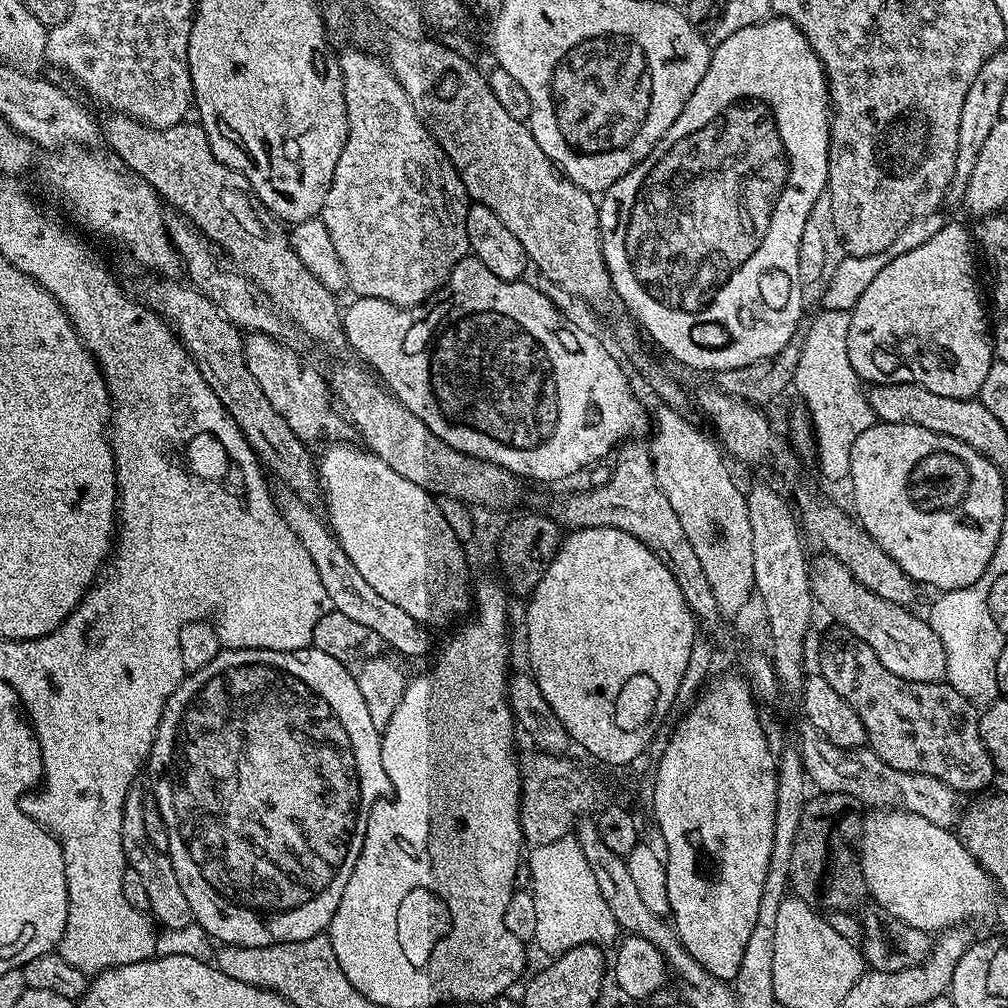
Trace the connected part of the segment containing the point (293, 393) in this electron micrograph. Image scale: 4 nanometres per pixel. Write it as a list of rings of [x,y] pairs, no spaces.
[[[262,332],[244,336],[244,358],[250,374],[254,374],[258,386],[262,386],[262,394],[270,398],[270,406],[274,406],[274,410],[286,418],[286,426],[294,430],[297,438],[313,442],[329,436],[329,441],[339,441],[346,429],[346,420],[334,407],[334,397],[327,379],[323,375],[320,377],[314,369],[307,368],[294,349],[280,342],[277,337],[266,336]]]

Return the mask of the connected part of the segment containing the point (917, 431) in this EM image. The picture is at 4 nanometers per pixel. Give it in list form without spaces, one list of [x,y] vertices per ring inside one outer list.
[[[877,422],[873,424],[870,430],[866,430],[866,434],[862,434],[858,438],[858,442],[854,442],[854,450],[850,450],[848,480],[850,485],[852,484],[852,500],[856,503],[855,519],[872,535],[874,542],[878,542],[878,546],[882,550],[886,550],[886,554],[890,554],[890,558],[894,562],[898,562],[898,566],[903,572],[916,581],[917,585],[929,584],[930,587],[936,588],[935,590],[940,592],[965,588],[974,582],[978,582],[978,578],[982,578],[982,574],[996,549],[996,543],[1002,530],[1002,518],[1006,514],[1006,508],[1004,508],[1004,480],[1000,476],[1003,476],[1001,469],[970,446],[966,446],[966,442],[962,442],[953,436],[938,434],[934,430],[926,430],[922,426],[881,424]]]

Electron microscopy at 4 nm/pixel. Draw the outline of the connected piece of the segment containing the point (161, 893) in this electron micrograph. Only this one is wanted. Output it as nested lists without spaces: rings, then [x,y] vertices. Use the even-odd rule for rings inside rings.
[[[133,786],[126,794],[126,802],[122,806],[122,850],[124,851],[124,859],[127,867],[136,870],[139,877],[142,878],[143,888],[146,890],[147,897],[149,898],[147,911],[150,913],[153,921],[160,928],[186,926],[187,924],[193,923],[190,902],[186,902],[186,894],[182,894],[182,885],[178,883],[178,874],[174,874],[174,866],[172,865],[171,858],[168,857],[168,853],[158,850],[158,846],[154,846],[154,842],[150,842],[150,838],[146,835],[145,799],[145,793],[140,793],[139,787],[136,786]]]

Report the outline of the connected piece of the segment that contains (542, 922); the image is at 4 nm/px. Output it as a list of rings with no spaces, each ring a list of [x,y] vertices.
[[[565,838],[532,848],[529,853],[526,862],[532,875],[530,891],[538,917],[534,943],[542,951],[549,952],[548,956],[555,958],[583,944],[607,946],[618,936],[614,914],[610,914],[610,906],[606,906],[602,898],[602,890],[598,890],[594,870],[590,870],[590,862],[586,862],[579,840]]]

